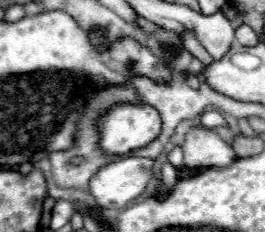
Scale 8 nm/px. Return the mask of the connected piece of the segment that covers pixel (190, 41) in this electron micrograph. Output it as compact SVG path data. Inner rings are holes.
M186 33L184 37L182 37L182 45L196 57L196 59L200 59L204 65L210 65L212 63L212 57L206 53L206 49L192 37L192 33Z

